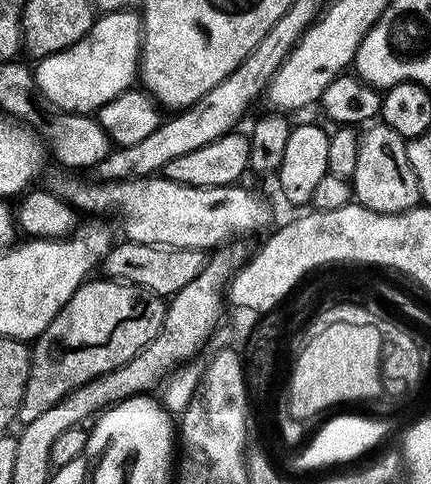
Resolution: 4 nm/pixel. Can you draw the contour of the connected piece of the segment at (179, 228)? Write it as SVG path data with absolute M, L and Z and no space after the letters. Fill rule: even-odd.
M70 173L58 174L62 175L56 176L52 185L55 195L86 211L110 211L118 206L122 214L122 227L126 230L125 238L132 242L171 248L214 249L230 241L233 235L258 231L266 223L265 205L252 192L245 191L242 185L189 187L165 177L150 177L141 184L143 187L139 191L133 191L130 185L85 183L82 177Z

